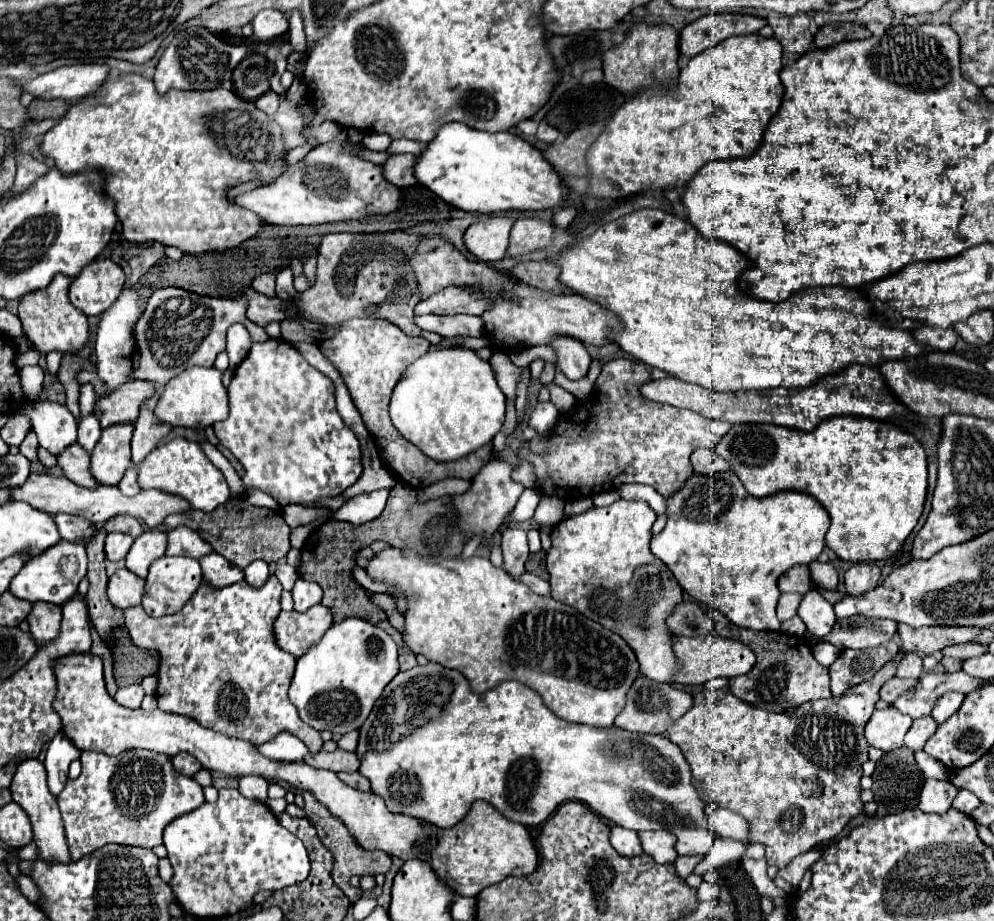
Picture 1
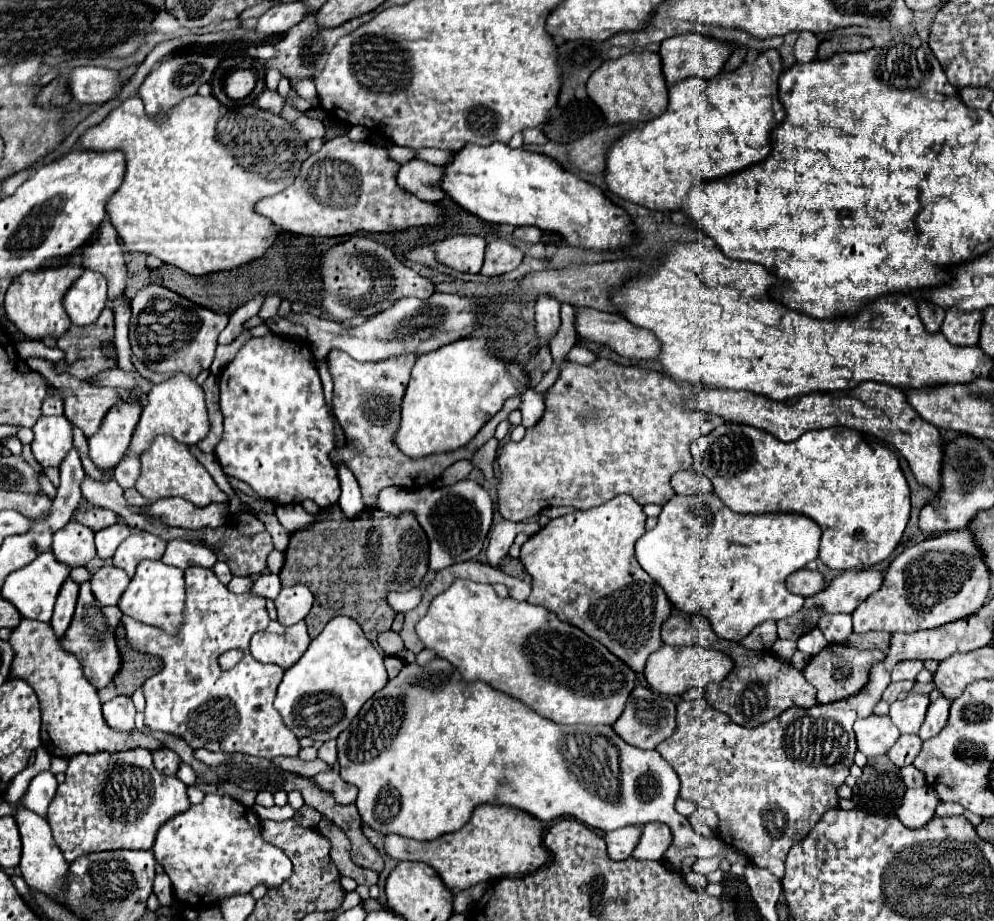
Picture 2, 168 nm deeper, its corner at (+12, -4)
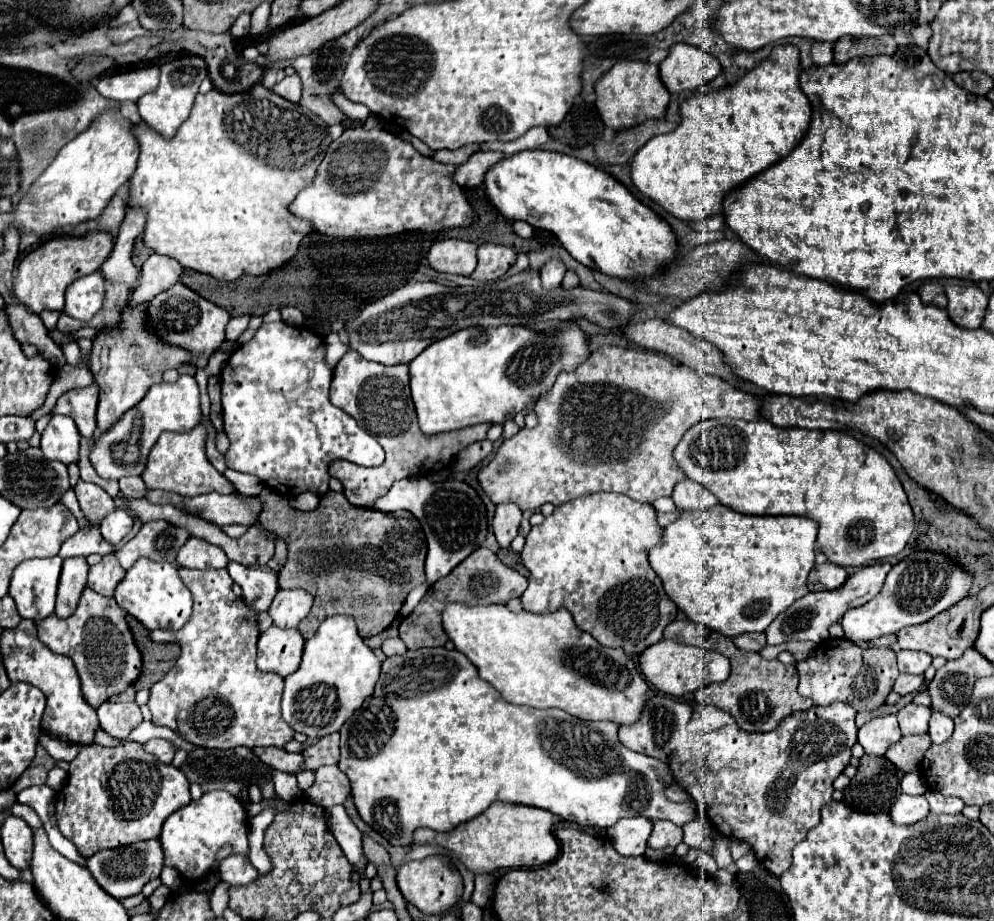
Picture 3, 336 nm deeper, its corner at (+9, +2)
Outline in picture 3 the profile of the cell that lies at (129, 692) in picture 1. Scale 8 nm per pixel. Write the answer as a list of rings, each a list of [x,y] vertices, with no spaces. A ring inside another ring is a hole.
[[[105,701],[97,709],[97,717],[99,717],[101,729],[107,735],[119,737],[119,739],[127,737],[131,729],[135,729],[143,721],[141,711],[135,703],[115,703],[115,701]]]

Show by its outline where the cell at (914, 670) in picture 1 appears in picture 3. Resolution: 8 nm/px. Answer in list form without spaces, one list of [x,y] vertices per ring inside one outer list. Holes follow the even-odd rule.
[[[897,651],[897,667],[901,673],[919,675],[931,665],[931,655],[923,651]]]

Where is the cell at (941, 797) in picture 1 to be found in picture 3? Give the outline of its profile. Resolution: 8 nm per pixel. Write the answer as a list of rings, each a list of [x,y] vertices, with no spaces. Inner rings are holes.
[[[899,795],[895,805],[889,811],[891,821],[897,825],[913,825],[929,815],[929,803],[923,795]]]

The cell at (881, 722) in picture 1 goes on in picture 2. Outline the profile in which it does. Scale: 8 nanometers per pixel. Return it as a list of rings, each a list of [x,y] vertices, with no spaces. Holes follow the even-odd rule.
[[[870,715],[854,723],[854,733],[858,741],[858,751],[866,757],[878,757],[890,751],[890,747],[900,737],[898,727],[888,715]]]

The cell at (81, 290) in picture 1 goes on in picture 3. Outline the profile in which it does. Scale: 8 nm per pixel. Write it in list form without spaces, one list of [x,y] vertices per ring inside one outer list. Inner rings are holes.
[[[99,271],[85,275],[69,285],[65,291],[65,309],[63,313],[79,319],[79,321],[89,321],[103,303],[103,275]]]

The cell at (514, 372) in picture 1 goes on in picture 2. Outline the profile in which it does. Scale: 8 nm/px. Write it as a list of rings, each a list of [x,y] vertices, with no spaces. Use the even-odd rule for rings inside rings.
[[[332,349],[328,353],[326,361],[328,361],[332,381],[334,381],[334,399],[332,399],[334,415],[336,415],[338,423],[342,425],[346,441],[348,441],[348,445],[344,449],[340,449],[340,453],[332,453],[332,461],[334,463],[344,461],[352,469],[352,473],[356,475],[356,479],[360,483],[364,503],[370,509],[374,507],[376,493],[382,487],[394,485],[394,487],[402,487],[402,489],[420,489],[420,487],[434,485],[440,479],[440,475],[444,473],[444,469],[448,469],[452,463],[456,463],[460,459],[470,459],[488,439],[494,437],[494,429],[498,427],[498,423],[508,419],[508,415],[512,411],[520,409],[520,405],[522,405],[522,395],[508,399],[504,403],[504,407],[466,445],[466,449],[440,453],[440,455],[432,455],[432,457],[424,457],[424,459],[410,459],[404,453],[400,453],[400,449],[392,443],[392,435],[396,433],[398,423],[400,423],[400,401],[402,401],[404,389],[408,385],[410,371],[416,363],[416,355],[404,353],[404,355],[398,355],[398,359],[360,363],[360,361],[354,361],[348,353],[344,353],[340,349]]]

